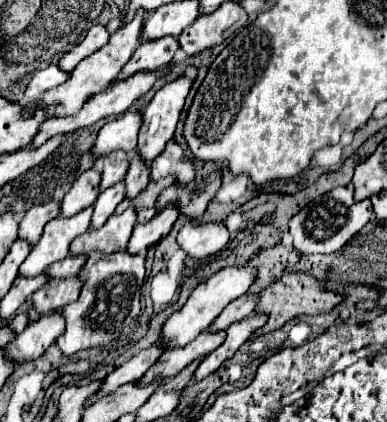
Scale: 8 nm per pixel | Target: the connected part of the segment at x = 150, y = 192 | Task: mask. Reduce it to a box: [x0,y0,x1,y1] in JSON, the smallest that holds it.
[116,176,174,224]

